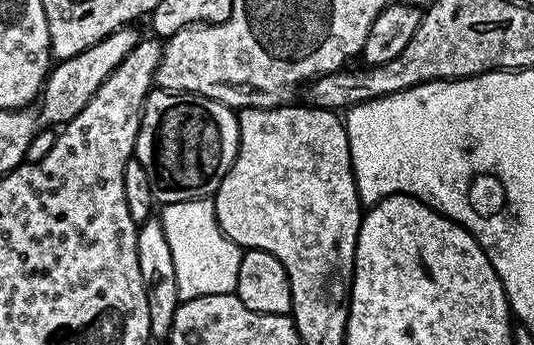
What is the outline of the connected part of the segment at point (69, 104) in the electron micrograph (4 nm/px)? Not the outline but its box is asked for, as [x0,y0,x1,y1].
[38,25,142,125]

